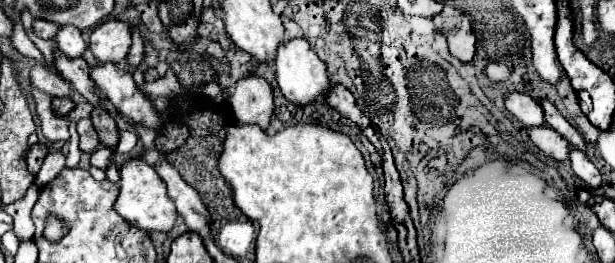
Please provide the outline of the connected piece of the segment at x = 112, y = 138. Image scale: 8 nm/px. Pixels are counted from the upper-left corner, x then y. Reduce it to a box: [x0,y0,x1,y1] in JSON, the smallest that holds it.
[90,108,120,150]

